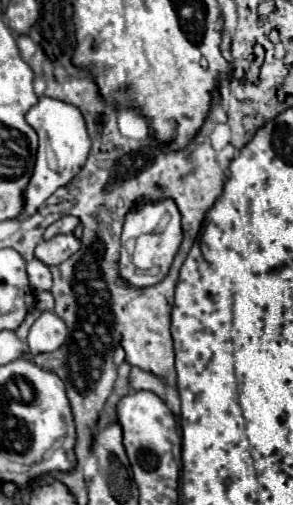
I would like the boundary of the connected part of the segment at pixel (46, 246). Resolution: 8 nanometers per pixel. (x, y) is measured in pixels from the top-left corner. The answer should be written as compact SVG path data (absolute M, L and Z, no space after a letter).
M58 235L50 241L44 241L36 247L34 257L40 259L44 265L60 265L66 261L72 253L76 253L80 247L80 241L74 235Z

